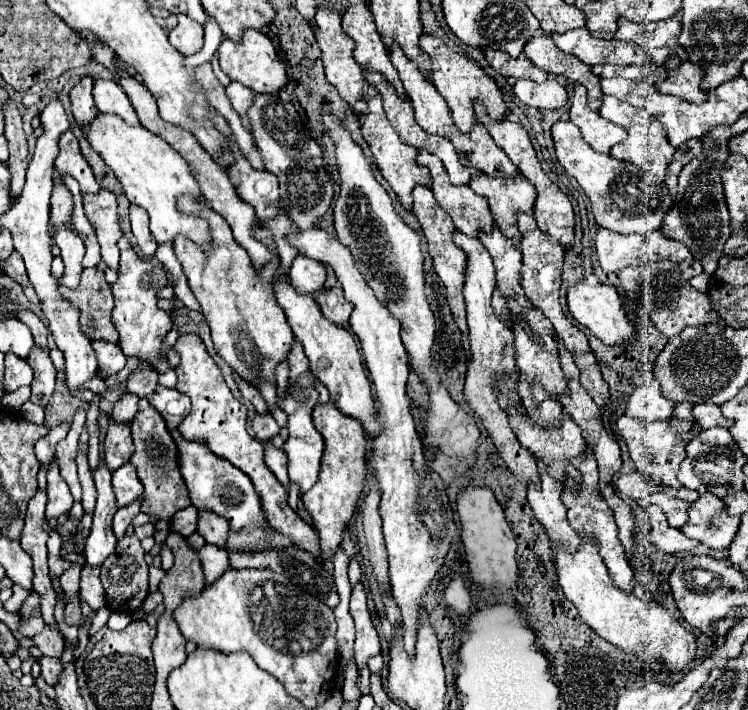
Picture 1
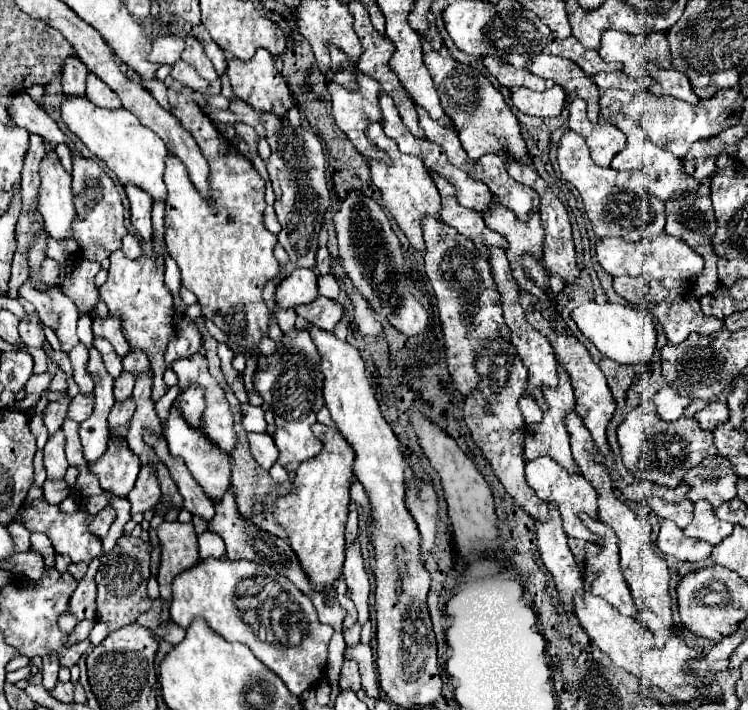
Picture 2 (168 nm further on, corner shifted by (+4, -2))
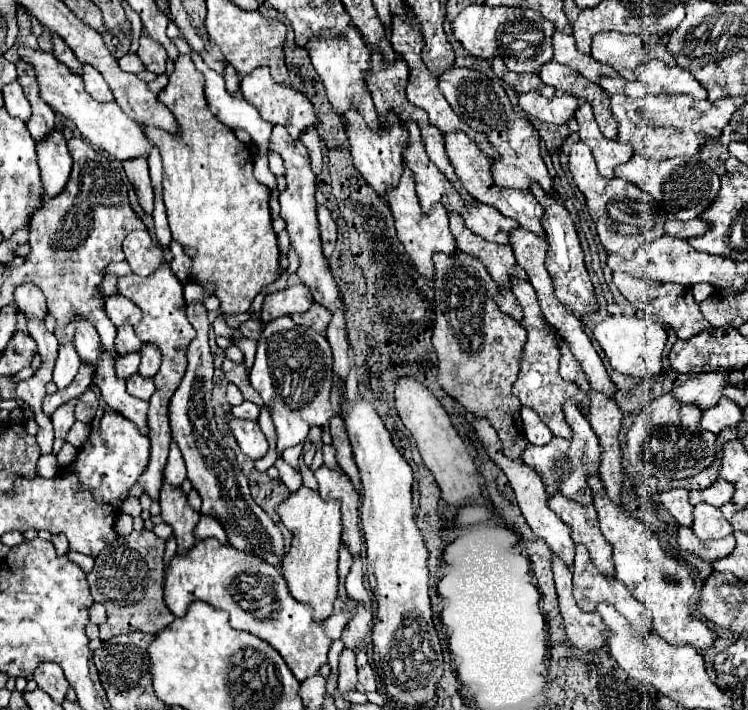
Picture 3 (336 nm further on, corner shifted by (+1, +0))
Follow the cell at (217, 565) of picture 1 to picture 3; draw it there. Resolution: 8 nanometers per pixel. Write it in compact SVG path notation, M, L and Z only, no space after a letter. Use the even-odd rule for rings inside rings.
M201 517L199 525L195 527L195 537L197 537L197 541L205 541L205 539L213 537L213 539L219 539L219 543L227 543L227 535L225 535L223 527L213 517Z

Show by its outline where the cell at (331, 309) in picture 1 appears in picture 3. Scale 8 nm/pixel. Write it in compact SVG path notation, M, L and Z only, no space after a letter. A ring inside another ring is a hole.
M313 303L309 311L305 311L303 315L297 313L293 317L293 321L295 323L301 323L301 325L307 325L307 327L319 331L319 333L325 333L327 331L327 325L331 321L331 311L329 309L323 309L323 305L319 305L319 303Z

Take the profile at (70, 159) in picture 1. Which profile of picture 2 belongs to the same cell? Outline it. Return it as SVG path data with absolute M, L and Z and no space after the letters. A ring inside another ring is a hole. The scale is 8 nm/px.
M18 93L14 95L12 103L6 107L10 119L14 121L14 125L26 129L30 134L40 135L44 137L48 143L52 143L54 147L58 143L66 143L70 147L72 153L78 153L74 149L74 143L58 129L58 125L54 123L52 117L48 117L46 111L42 111L40 107L36 107L36 103L28 97L28 93Z

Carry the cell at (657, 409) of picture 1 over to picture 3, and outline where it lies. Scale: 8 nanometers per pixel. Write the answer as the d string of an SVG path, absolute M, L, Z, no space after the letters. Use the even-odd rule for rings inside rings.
M701 373L697 377L687 379L671 393L679 405L697 405L699 409L709 409L717 405L721 399L721 389L725 387L725 379L717 373Z

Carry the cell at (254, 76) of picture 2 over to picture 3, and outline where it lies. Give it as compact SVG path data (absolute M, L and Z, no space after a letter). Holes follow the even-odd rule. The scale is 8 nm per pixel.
M259 67L253 73L243 75L241 77L241 93L259 111L259 115L265 121L269 121L273 125L287 127L291 137L299 137L305 129L313 127L317 123L313 105L307 101L307 97L303 97L303 93L295 93L295 89L291 89L289 85L279 85L279 83L271 81L267 67Z

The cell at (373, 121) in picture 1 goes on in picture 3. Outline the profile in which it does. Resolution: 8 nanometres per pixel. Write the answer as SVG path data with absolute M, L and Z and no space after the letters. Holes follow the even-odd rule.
M405 165L405 173L399 181L397 187L387 187L387 193L385 193L385 199L393 211L393 217L395 217L395 229L397 229L397 237L399 241L403 243L405 251L411 255L415 267L419 269L421 275L425 277L433 277L433 261L431 261L431 255L435 251L441 251L441 253L455 253L455 239L449 231L449 219L447 219L447 209L443 209L443 205L433 205L429 213L423 213L421 205L419 205L419 199L417 199L417 193L415 193L415 179L413 179L413 173L407 169Z

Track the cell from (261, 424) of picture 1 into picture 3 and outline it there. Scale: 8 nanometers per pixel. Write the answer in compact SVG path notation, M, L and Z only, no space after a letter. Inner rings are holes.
M245 401L245 403L241 403L241 405L235 405L235 407L231 409L231 413L233 413L235 417L239 417L239 419L257 421L257 417L259 417L259 407L257 407L255 403L251 403L251 401Z

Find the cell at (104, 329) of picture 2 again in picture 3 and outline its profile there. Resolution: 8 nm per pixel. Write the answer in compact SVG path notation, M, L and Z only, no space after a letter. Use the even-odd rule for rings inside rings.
M123 295L107 297L105 299L105 313L115 327L121 327L125 323L135 325L141 319L141 309L133 301L127 301Z

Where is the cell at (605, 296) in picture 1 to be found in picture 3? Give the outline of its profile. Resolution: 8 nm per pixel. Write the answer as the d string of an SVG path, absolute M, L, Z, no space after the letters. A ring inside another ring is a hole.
M607 315L603 321L593 325L593 335L615 371L633 377L649 377L661 371L661 353L667 341L667 333L655 319L639 319L635 315Z

